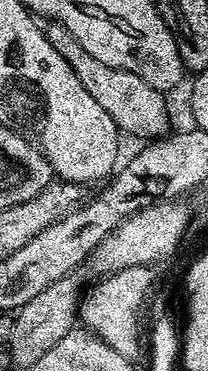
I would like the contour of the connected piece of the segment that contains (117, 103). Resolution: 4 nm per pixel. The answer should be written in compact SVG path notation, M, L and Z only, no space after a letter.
M49 22L46 32L50 45L54 45L54 49L58 49L62 57L66 57L70 69L78 73L78 81L86 85L86 93L90 93L90 97L94 97L94 101L98 101L98 105L102 105L102 109L106 109L106 113L114 117L117 127L125 136L137 135L138 138L144 139L140 141L152 141L169 134L165 92L146 85L146 81L139 79L135 73L126 73L122 69L110 69L110 65L102 65L102 61L90 57L90 53L86 53L86 49L82 49L82 45L72 39L71 33L62 24Z

